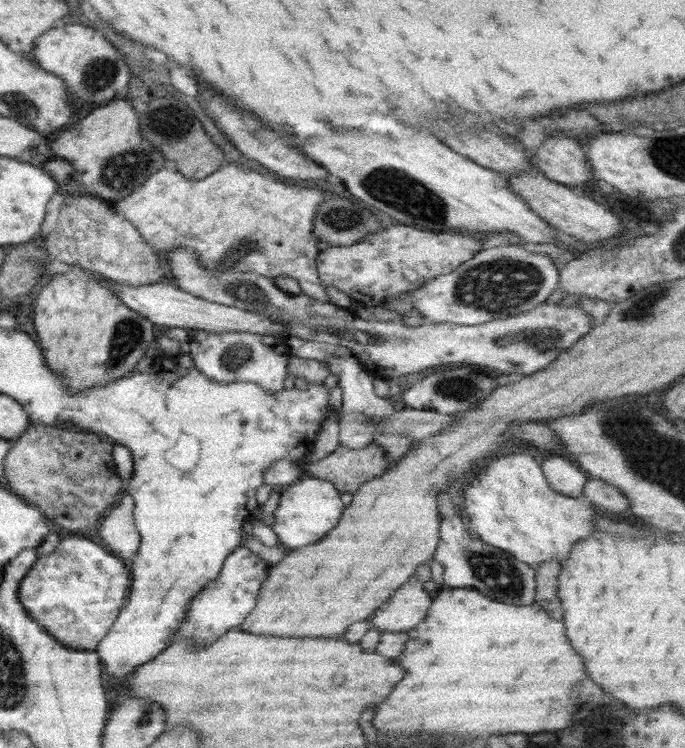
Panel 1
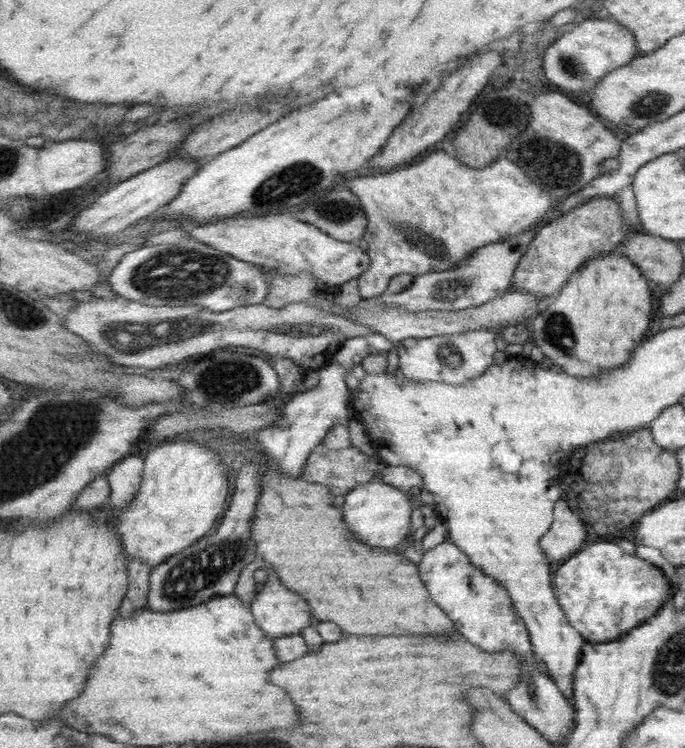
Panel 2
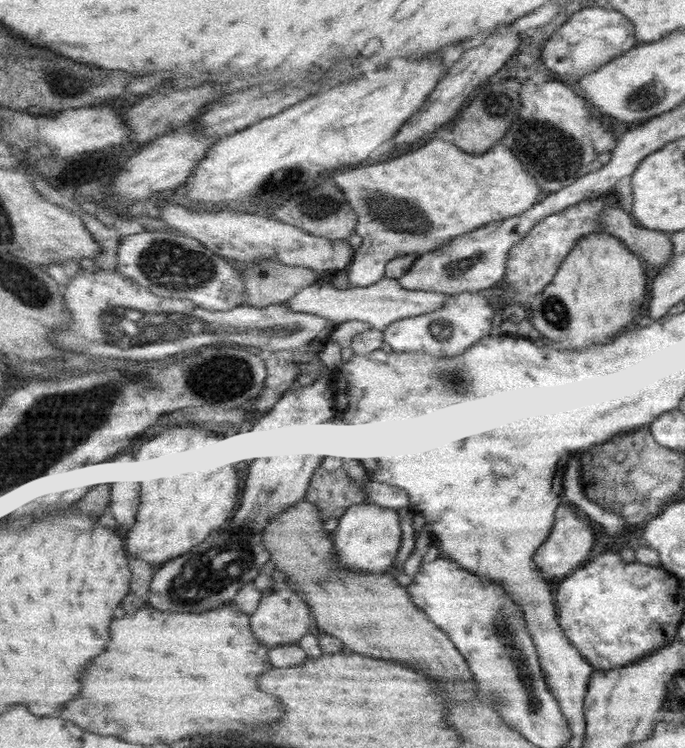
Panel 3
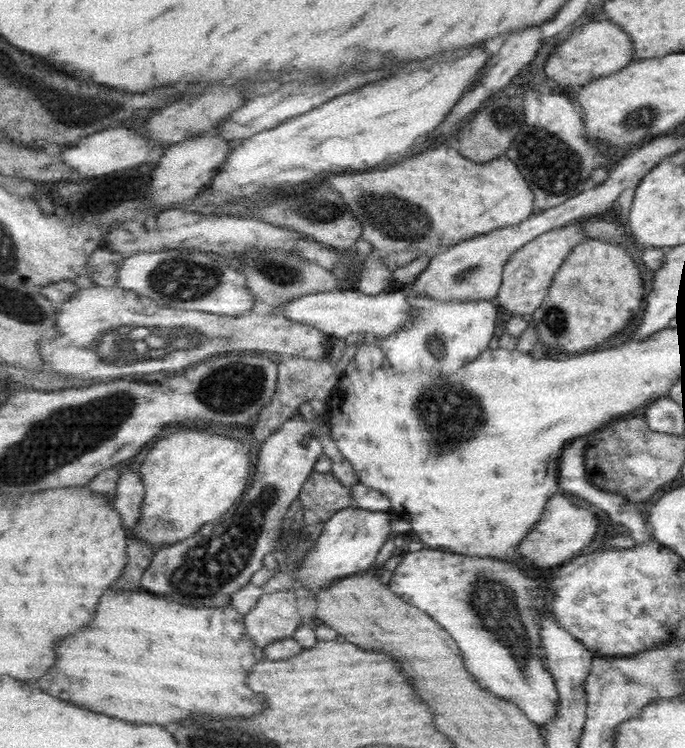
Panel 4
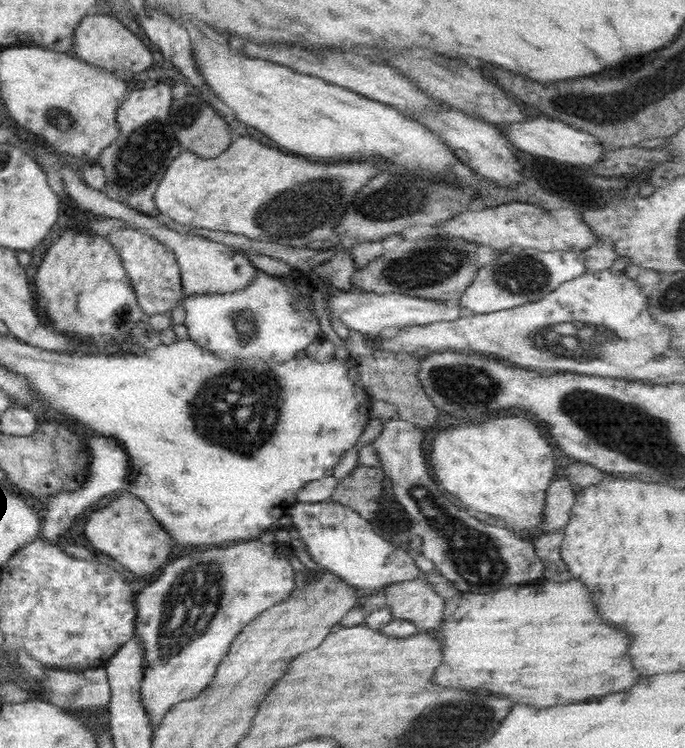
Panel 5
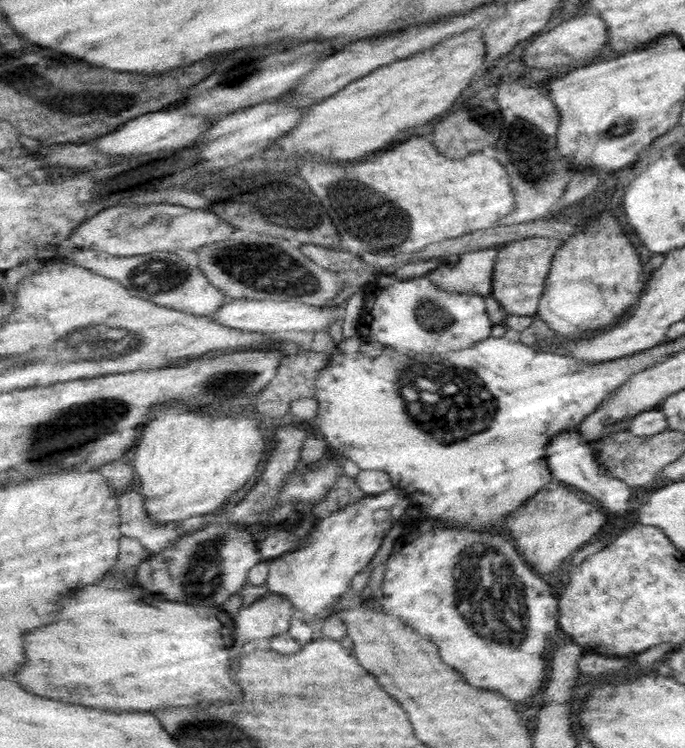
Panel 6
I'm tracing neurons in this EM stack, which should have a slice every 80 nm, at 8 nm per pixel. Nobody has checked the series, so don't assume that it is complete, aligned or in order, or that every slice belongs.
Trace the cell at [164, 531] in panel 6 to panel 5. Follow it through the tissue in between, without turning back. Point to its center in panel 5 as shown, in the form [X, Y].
[559, 495]

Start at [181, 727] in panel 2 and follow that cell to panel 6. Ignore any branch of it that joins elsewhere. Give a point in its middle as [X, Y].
[112, 651]

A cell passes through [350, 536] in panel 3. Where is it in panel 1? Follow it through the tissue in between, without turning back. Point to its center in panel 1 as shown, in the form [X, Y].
[306, 510]

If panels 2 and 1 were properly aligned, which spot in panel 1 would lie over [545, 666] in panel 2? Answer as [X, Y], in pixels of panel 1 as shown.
[136, 677]

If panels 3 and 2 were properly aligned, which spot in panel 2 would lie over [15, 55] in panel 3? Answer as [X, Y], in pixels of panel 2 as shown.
[20, 91]

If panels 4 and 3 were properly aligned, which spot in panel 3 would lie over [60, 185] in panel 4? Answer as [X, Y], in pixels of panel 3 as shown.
[52, 154]

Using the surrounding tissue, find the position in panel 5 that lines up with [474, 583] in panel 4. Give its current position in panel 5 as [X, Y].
[207, 585]

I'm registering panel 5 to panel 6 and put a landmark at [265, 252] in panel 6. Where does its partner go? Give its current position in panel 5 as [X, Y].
[430, 245]

